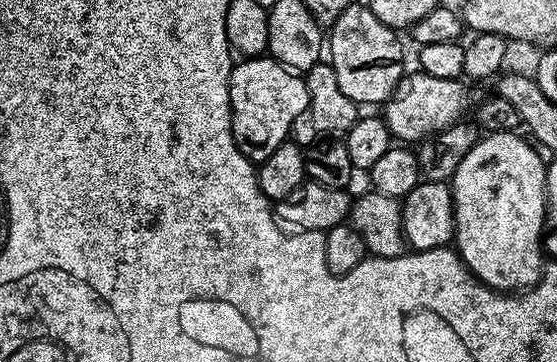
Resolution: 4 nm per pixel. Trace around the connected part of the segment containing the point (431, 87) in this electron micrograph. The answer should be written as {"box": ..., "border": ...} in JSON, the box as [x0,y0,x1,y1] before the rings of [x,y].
{"box":[382,69,466,143],"border":[[[421,69],[415,72],[405,74],[399,81],[398,87],[385,102],[382,113],[393,138],[402,139],[404,143],[418,143],[449,129],[463,118],[461,115],[466,105],[464,89],[458,79],[435,78]]]}

